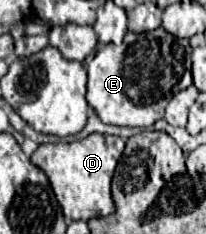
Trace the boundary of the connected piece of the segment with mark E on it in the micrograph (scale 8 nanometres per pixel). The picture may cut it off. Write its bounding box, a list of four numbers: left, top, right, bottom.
[86,27,174,127]

